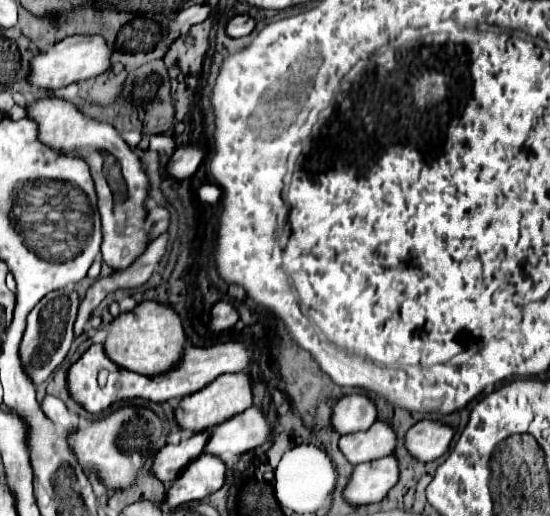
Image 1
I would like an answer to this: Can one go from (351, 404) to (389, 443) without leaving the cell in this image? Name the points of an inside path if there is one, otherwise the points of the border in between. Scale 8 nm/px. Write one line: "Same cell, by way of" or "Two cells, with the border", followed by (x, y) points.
Two cells, with the border (341, 436), (348, 433), (356, 433), (356, 431), (366, 431), (366, 429), (369, 429), (377, 420)

